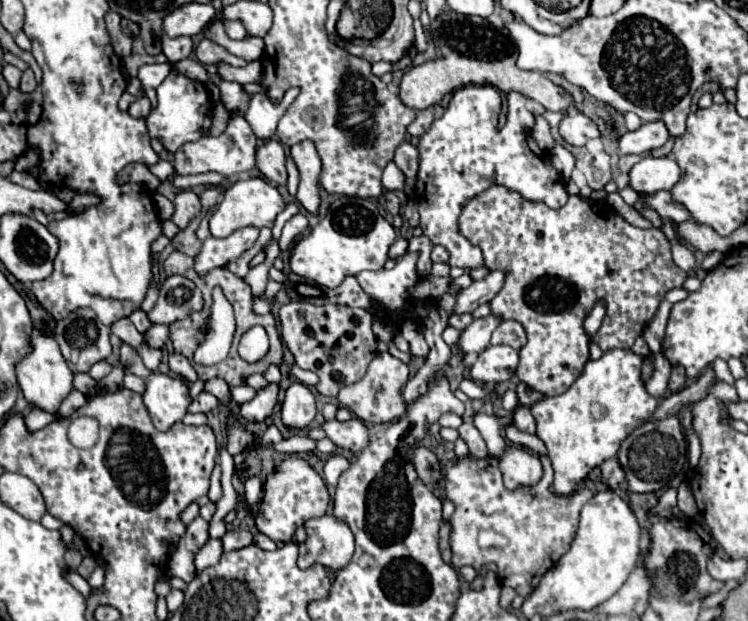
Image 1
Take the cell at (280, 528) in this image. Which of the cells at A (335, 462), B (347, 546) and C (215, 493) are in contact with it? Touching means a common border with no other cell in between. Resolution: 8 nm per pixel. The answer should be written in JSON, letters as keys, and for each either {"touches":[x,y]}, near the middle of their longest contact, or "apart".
{"A":{"touches":[325,482]},"B":{"touches":[316,517]},"C":"apart"}

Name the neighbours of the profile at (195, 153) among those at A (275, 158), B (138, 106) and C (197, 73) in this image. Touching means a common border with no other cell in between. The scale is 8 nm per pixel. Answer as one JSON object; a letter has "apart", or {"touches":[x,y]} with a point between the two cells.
{"A":{"touches":[255,159]},"B":"apart","C":"apart"}

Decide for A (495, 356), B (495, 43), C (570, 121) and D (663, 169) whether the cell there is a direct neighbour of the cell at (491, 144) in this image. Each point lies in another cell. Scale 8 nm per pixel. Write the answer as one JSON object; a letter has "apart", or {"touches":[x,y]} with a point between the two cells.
{"A":"apart","B":{"touches":[479,84]},"C":"apart","D":"apart"}

